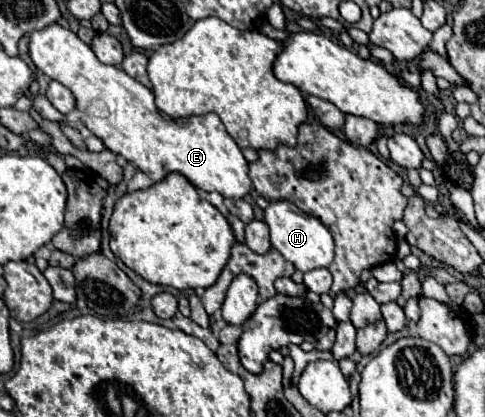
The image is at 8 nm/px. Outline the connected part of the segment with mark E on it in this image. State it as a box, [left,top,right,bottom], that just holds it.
[30,23,252,199]

